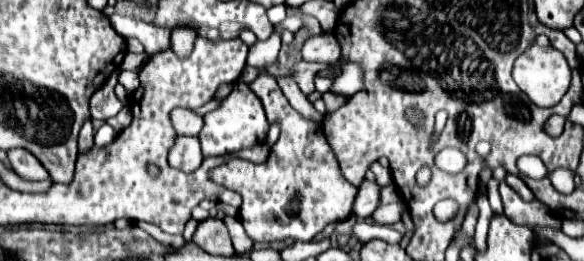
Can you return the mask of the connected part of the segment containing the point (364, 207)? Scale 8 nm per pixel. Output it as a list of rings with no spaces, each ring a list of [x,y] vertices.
[[[365,180],[359,186],[357,196],[355,196],[355,202],[353,202],[355,214],[361,216],[361,218],[367,218],[379,206],[379,200],[381,200],[381,194],[379,192],[381,192],[381,188],[375,182]]]

